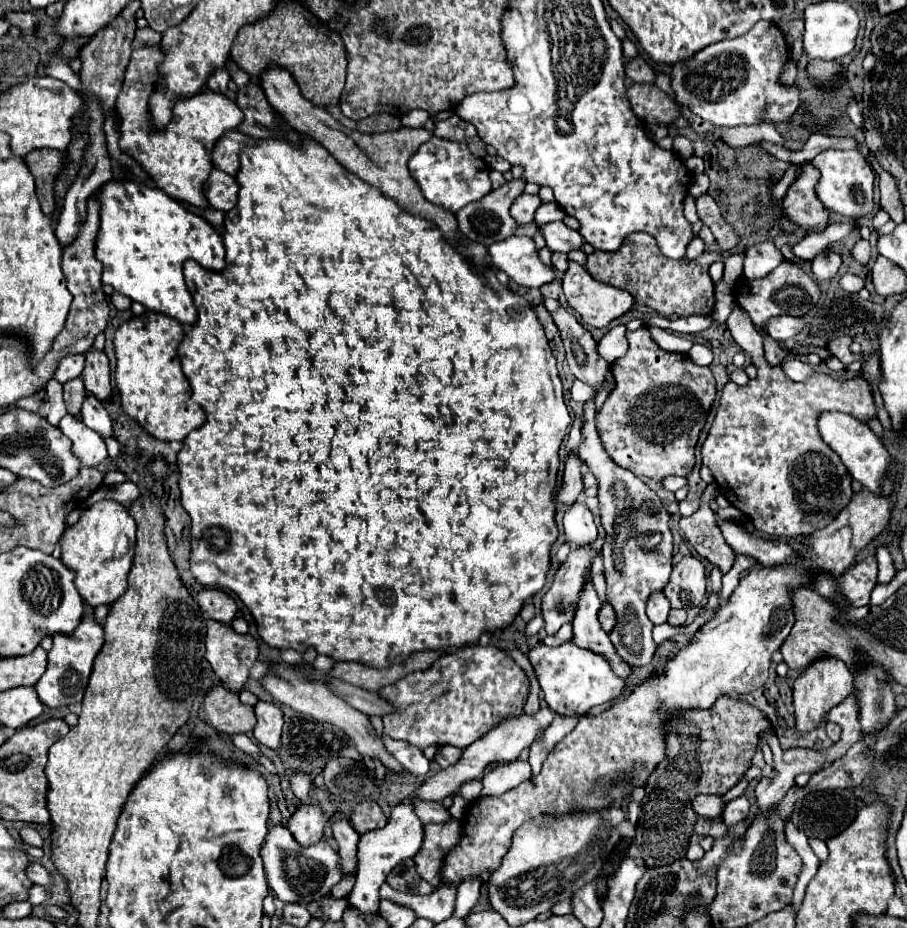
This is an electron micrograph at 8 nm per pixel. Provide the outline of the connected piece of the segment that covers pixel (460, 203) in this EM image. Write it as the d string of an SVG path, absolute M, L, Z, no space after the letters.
M430 137L426 143L418 147L418 151L408 159L408 169L412 177L418 181L424 197L440 207L448 207L452 211L462 209L468 203L482 199L484 193L492 189L488 179L488 165L484 159L474 157L466 143L448 141L440 137Z

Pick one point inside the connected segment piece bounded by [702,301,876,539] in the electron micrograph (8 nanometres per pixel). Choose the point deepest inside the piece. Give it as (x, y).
(763, 449)

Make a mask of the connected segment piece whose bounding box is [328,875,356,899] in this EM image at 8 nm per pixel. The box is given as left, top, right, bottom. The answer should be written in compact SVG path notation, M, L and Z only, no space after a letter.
M350 876L343 878L337 885L332 888L332 891L328 893L328 897L341 898L347 896L354 886L356 876Z

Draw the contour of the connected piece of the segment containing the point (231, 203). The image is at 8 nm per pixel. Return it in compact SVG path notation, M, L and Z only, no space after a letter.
M214 169L210 173L210 179L204 185L204 195L210 201L210 207L220 211L230 211L232 207L236 207L238 189L240 185L232 175Z

